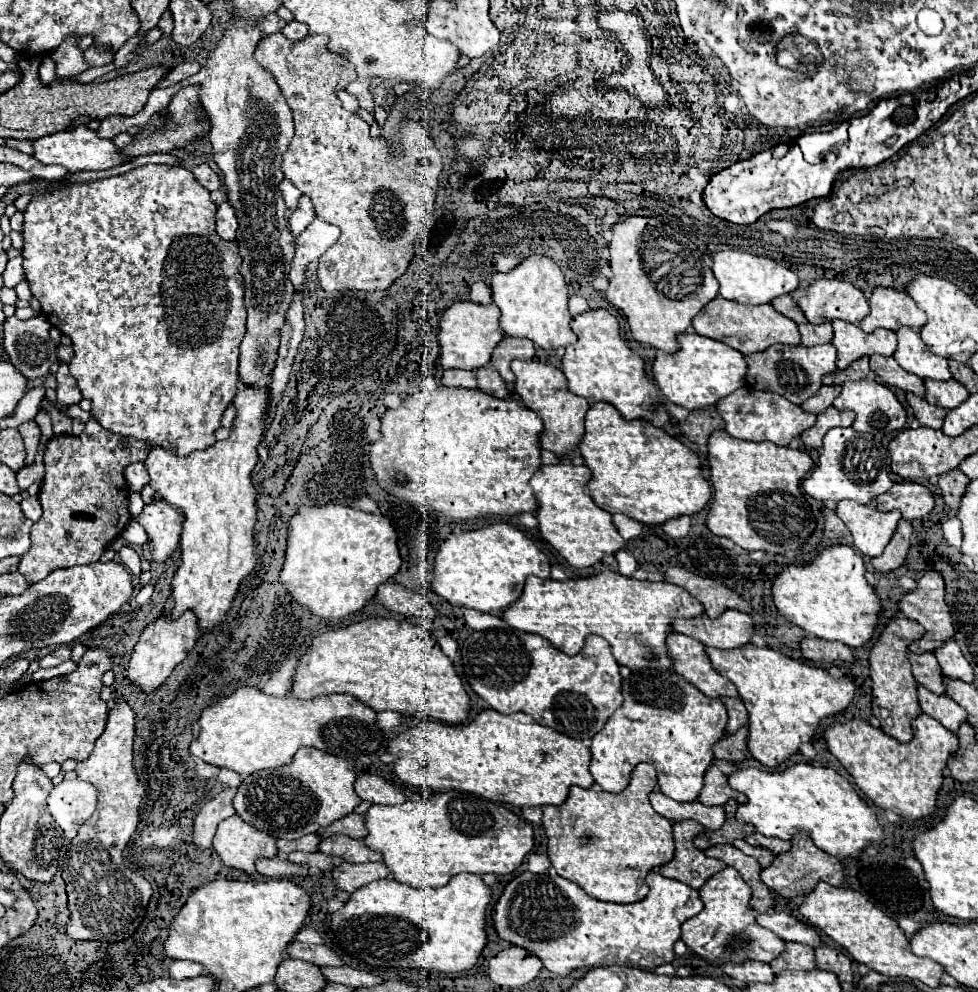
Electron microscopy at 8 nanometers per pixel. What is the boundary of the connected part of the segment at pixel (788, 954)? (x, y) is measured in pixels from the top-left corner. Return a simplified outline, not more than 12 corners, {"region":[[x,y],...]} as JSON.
{"region":[[785,943],[785,951],[771,961],[773,973],[815,967],[809,945]]}

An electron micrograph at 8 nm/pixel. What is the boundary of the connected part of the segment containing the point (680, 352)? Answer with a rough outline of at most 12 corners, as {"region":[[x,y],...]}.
{"region":[[689,331],[651,375],[689,411],[745,385],[737,349]]}

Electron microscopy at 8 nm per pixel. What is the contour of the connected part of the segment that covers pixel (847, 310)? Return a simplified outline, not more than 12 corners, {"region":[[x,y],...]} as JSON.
{"region":[[817,279],[791,297],[809,323],[859,323],[869,313],[863,291]]}

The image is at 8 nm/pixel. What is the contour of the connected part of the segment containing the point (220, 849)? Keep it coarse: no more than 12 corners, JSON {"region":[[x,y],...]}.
{"region":[[233,815],[213,849],[227,867],[255,875],[277,855],[275,839]]}

